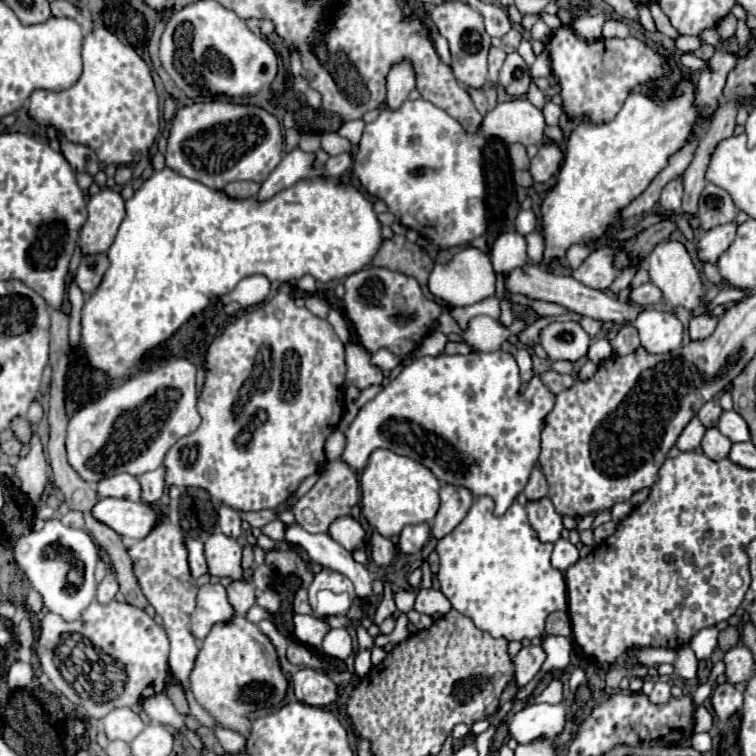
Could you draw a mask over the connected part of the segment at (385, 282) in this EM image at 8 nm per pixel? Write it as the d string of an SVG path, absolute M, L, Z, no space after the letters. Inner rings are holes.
M366 267L358 273L352 273L346 277L344 287L346 293L342 301L346 315L354 325L358 341L370 353L376 353L378 349L386 347L396 355L408 355L408 333L410 333L410 351L414 351L416 345L422 341L422 337L432 331L442 313L440 305L422 295L422 289L416 279L384 267ZM396 293L402 293L406 297L406 305L402 309L396 309L392 303Z

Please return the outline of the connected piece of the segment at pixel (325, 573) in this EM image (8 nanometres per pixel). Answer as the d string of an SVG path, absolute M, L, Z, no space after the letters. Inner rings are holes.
M322 569L320 573L314 575L314 581L310 583L308 587L308 599L310 599L310 605L314 607L314 599L316 599L316 593L320 589L330 589L334 593L350 593L354 597L354 585L350 583L350 579L346 579L342 573L338 571L332 571L332 569Z

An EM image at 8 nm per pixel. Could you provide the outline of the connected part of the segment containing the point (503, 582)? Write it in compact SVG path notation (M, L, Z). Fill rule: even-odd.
M476 497L460 525L438 541L436 553L440 557L440 591L458 613L470 617L478 629L488 631L494 637L504 637L508 641L540 637L544 633L546 617L552 611L568 609L564 575L550 565L552 545L538 541L534 529L528 523L526 511L518 501L514 501L502 517L496 517L492 511L494 501L490 497Z

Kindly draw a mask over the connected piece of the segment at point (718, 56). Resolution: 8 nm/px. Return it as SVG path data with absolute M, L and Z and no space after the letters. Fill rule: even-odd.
M716 49L714 55L706 61L706 67L698 77L698 103L712 113L718 107L718 99L722 97L722 89L726 85L726 75L736 67L736 53Z

